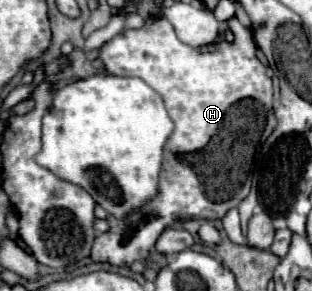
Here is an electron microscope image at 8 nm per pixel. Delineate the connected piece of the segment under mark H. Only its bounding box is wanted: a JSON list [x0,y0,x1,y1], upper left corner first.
[92,16,274,268]

